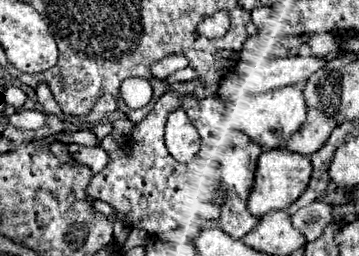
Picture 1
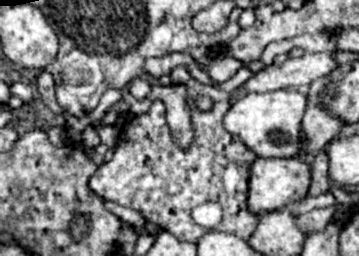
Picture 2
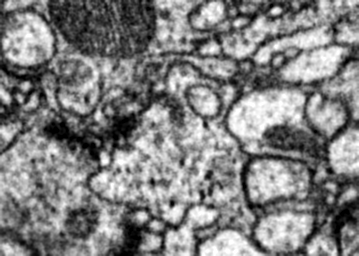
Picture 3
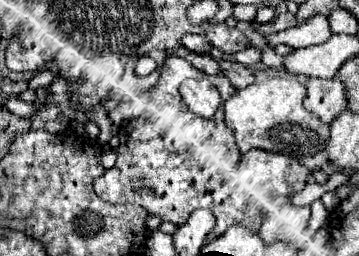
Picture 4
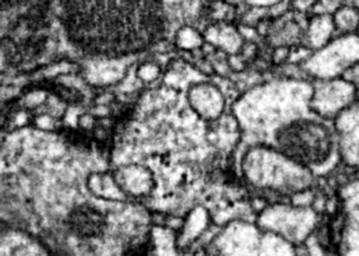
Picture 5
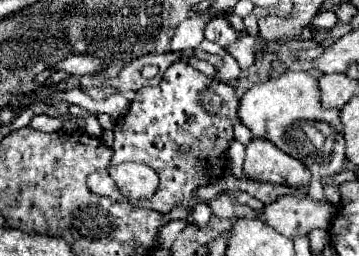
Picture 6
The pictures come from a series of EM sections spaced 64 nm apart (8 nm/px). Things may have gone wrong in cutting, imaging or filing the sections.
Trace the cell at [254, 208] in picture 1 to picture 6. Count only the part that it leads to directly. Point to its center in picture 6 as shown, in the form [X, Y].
[263, 162]

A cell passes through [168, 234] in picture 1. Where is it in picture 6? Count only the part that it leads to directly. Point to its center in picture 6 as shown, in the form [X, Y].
[167, 129]

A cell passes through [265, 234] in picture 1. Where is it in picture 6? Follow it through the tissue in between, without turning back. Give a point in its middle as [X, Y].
[292, 216]

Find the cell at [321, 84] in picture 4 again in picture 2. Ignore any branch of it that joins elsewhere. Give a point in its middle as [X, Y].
[318, 129]

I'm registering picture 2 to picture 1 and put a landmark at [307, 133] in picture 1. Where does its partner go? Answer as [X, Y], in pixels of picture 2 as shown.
[305, 138]

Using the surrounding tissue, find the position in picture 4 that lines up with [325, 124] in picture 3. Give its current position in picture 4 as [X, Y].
[321, 121]

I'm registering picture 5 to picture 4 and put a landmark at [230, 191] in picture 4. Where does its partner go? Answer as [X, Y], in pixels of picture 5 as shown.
[225, 189]

